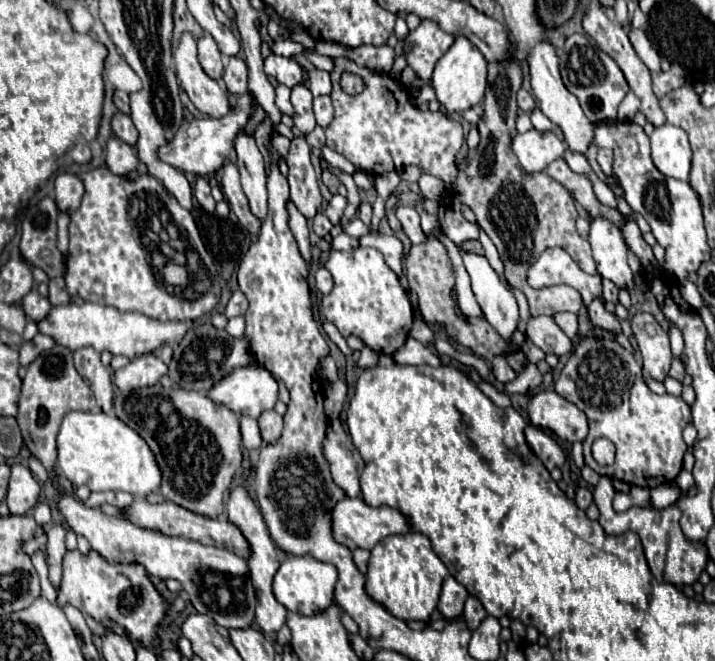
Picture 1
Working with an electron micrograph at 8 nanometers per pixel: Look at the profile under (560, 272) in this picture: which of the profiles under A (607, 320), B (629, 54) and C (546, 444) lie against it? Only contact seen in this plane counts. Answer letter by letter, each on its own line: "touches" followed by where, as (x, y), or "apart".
A: touches (594, 298)
B: apart
C: apart

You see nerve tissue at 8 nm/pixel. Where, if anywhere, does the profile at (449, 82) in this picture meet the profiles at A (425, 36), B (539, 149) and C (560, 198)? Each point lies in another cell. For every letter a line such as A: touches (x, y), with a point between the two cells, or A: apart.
A: touches (441, 56)
B: apart
C: touches (486, 84)

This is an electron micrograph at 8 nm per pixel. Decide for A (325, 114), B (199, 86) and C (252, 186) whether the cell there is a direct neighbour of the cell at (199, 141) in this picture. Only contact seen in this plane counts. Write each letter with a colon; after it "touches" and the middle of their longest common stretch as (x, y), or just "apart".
A: apart
B: touches (219, 115)
C: touches (235, 137)

